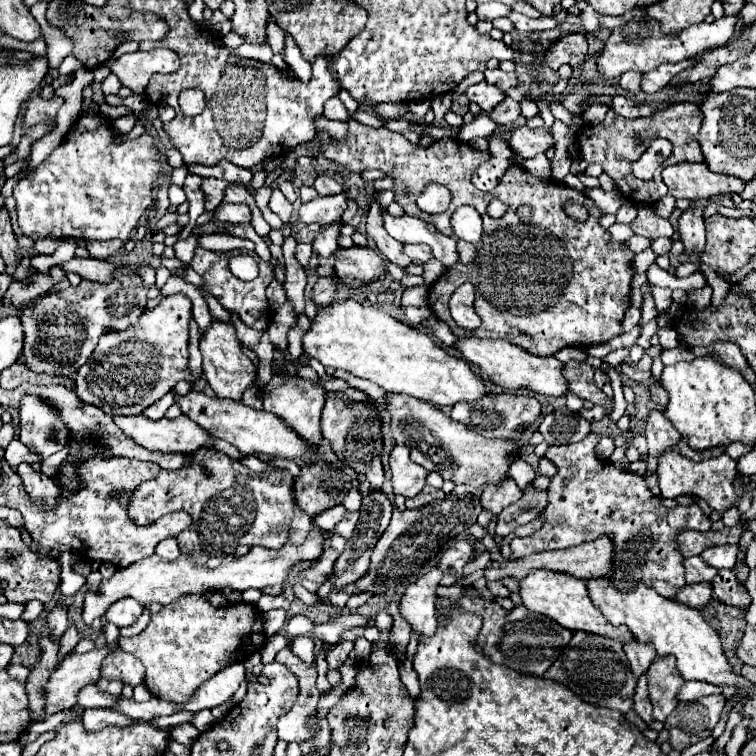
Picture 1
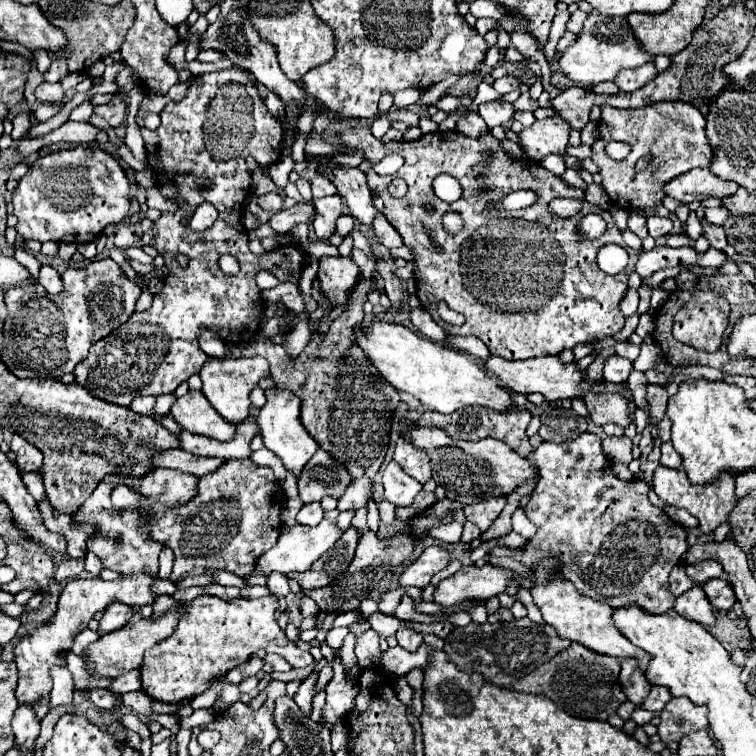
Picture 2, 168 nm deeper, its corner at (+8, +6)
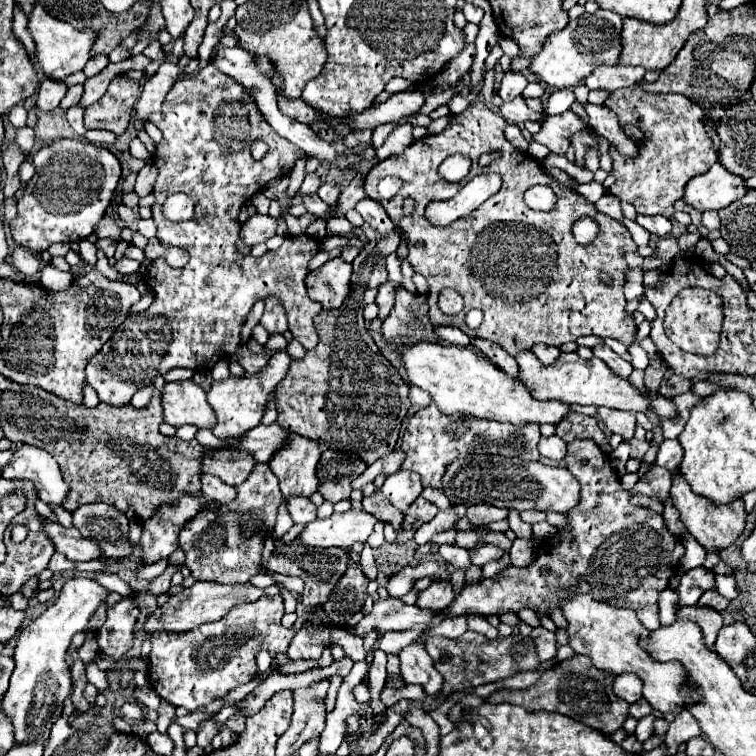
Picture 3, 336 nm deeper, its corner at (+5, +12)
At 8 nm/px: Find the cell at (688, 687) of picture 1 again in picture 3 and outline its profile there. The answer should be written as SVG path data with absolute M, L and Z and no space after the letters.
M637 700L637 702L631 706L629 714L631 714L635 720L641 720L643 716L651 714L651 710L653 710L653 708L647 704L647 700Z

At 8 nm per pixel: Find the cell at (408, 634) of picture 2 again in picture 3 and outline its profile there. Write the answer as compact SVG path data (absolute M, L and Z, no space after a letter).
M409 644L399 652L401 662L401 676L405 684L419 684L423 686L427 696L437 696L443 684L443 678L431 668L431 660L427 660L427 652L417 644Z

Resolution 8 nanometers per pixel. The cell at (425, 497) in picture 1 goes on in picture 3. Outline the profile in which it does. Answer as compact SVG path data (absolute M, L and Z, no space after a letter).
M419 496L419 498L411 504L411 508L405 512L403 532L397 534L395 544L405 544L405 542L409 542L409 540L413 538L413 534L417 532L417 528L419 528L421 524L425 524L425 522L431 522L431 520L437 516L437 512L439 512L439 508L437 508L433 502L429 502L429 500L425 500L423 496Z

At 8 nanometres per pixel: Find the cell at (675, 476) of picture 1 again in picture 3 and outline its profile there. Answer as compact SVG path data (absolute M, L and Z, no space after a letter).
M675 476L675 484L671 486L671 502L679 512L679 520L685 524L687 532L707 550L707 552L721 552L729 548L745 530L745 506L743 500L735 500L735 504L711 504L711 500L703 500L703 496L695 496L691 492L687 480L683 476Z

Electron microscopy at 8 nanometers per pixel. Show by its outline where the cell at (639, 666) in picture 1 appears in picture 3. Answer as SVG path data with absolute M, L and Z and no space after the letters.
M623 674L623 676L617 676L613 680L613 692L615 696L623 698L625 702L633 704L641 698L641 680L637 676L631 676L631 674Z

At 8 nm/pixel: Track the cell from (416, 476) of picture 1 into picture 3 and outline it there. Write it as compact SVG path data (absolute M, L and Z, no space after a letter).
M397 470L381 486L383 496L401 512L405 512L413 504L413 500L421 496L421 490L423 486L419 474L407 470Z

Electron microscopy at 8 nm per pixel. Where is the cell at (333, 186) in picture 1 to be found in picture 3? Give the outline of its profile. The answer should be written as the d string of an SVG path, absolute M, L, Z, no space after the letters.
M323 182L321 188L319 188L319 198L329 204L329 206L335 206L339 196L341 196L341 186L339 184L333 184L333 182Z

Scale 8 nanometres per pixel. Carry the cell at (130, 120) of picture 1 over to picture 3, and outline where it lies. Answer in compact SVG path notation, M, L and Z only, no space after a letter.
M87 130L83 136L93 144L113 144L117 140L117 136L109 130Z

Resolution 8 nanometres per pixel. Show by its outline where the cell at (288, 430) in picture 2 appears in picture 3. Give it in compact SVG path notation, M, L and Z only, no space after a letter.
M291 434L291 444L279 450L269 462L269 468L279 478L279 488L283 492L283 498L289 496L309 498L311 494L317 492L319 456L321 450L313 440Z

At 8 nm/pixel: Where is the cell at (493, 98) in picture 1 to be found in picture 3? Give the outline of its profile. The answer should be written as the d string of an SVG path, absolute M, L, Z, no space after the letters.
M515 98L511 102L505 102L501 108L499 108L499 114L509 122L509 124L515 124L515 126L523 126L525 122L543 122L545 114L543 112L535 112L531 110L523 98Z

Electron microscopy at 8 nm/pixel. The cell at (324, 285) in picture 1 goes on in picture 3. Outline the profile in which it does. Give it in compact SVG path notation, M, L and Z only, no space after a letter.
M275 298L265 300L265 312L259 324L269 332L269 336L283 334L287 330L287 314L283 314L283 306Z

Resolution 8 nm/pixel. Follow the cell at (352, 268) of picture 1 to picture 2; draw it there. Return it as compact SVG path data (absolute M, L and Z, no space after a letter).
M344 256L320 258L318 278L322 282L322 290L334 302L334 306L346 302L346 296L358 284L358 276L360 276L360 268L350 256L348 258Z

